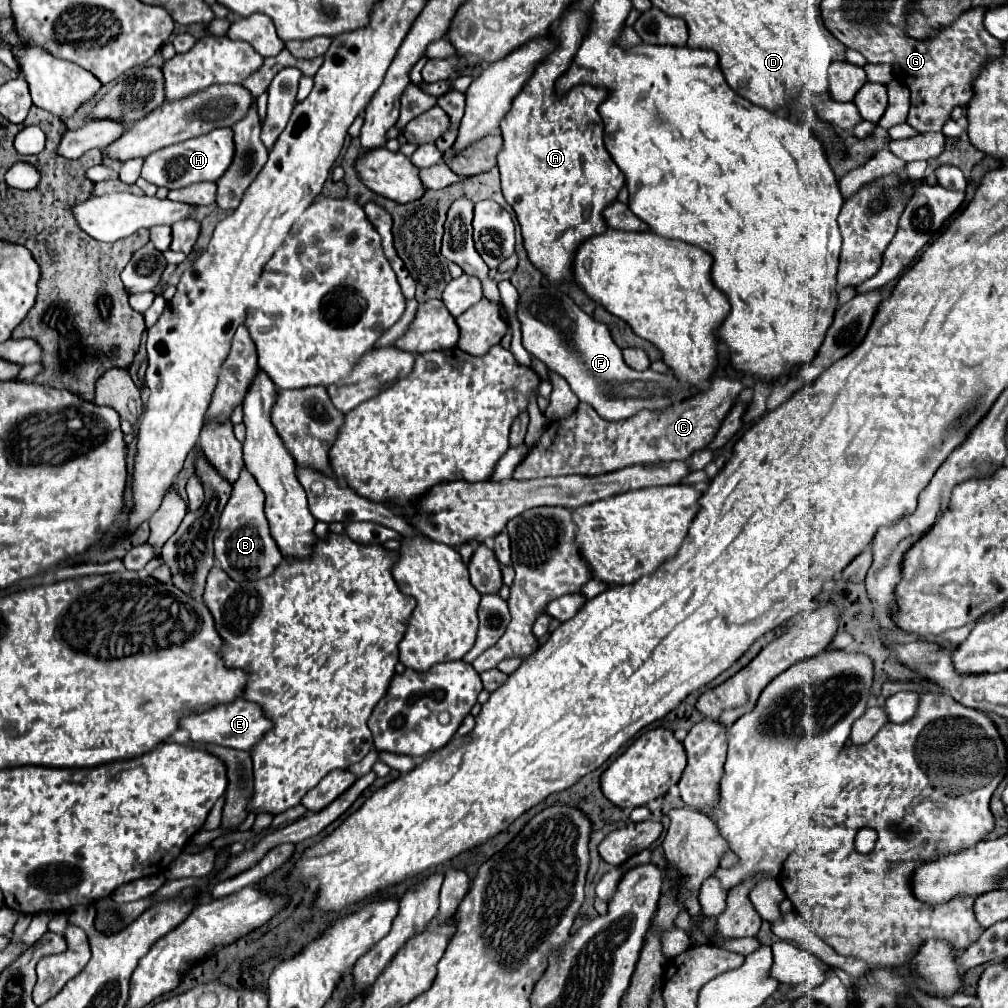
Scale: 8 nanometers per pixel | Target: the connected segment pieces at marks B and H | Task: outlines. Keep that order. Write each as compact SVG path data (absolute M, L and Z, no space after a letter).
M244 468L232 488L232 496L220 516L220 528L214 536L214 550L218 566L232 580L260 580L274 572L274 566L282 562L282 554L270 536L270 528L264 516L264 492L254 482L254 476Z
M216 128L204 136L184 140L180 144L162 148L148 158L144 158L142 166L142 178L154 186L164 186L168 190L184 188L196 182L216 182L226 168L230 166L230 160L234 158L234 136L230 128Z

